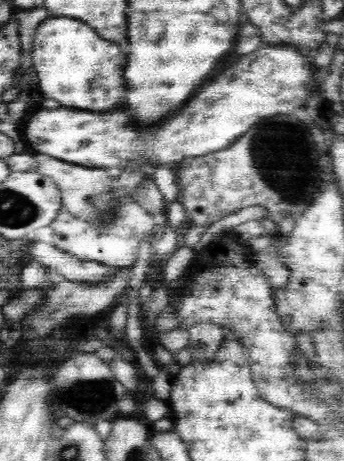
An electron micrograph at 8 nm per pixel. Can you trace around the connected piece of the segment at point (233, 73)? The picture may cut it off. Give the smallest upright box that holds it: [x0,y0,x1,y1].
[21,44,317,168]

